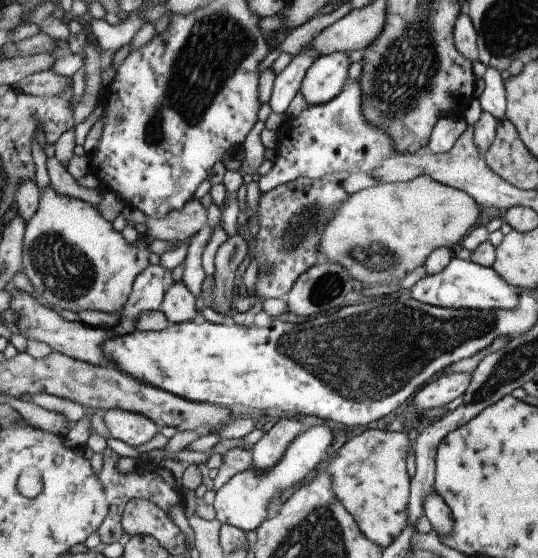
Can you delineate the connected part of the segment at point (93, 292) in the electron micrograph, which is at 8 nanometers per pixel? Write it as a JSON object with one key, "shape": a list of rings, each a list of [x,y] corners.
{"shape":[[[48,185],[42,191],[42,201],[34,219],[28,223],[24,243],[24,273],[30,279],[34,291],[42,295],[56,311],[66,309],[74,313],[96,311],[106,315],[118,315],[132,299],[136,279],[150,267],[150,241],[154,241],[154,237],[150,235],[138,237],[138,241],[124,239],[124,235],[116,231],[108,219],[102,217],[94,203],[62,195],[54,185]]]}

